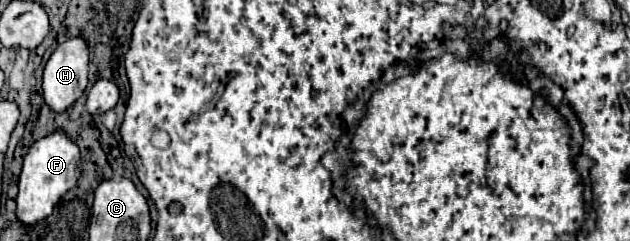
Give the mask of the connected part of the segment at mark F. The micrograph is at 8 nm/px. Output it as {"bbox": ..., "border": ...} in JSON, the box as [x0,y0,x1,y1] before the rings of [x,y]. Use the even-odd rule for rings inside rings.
{"bbox":[17,129,79,225],"border":[[[57,129],[43,139],[37,139],[23,161],[23,171],[19,177],[19,195],[17,195],[17,219],[25,225],[35,225],[51,215],[57,201],[77,183],[79,179],[79,147],[65,135],[65,131]]]}

